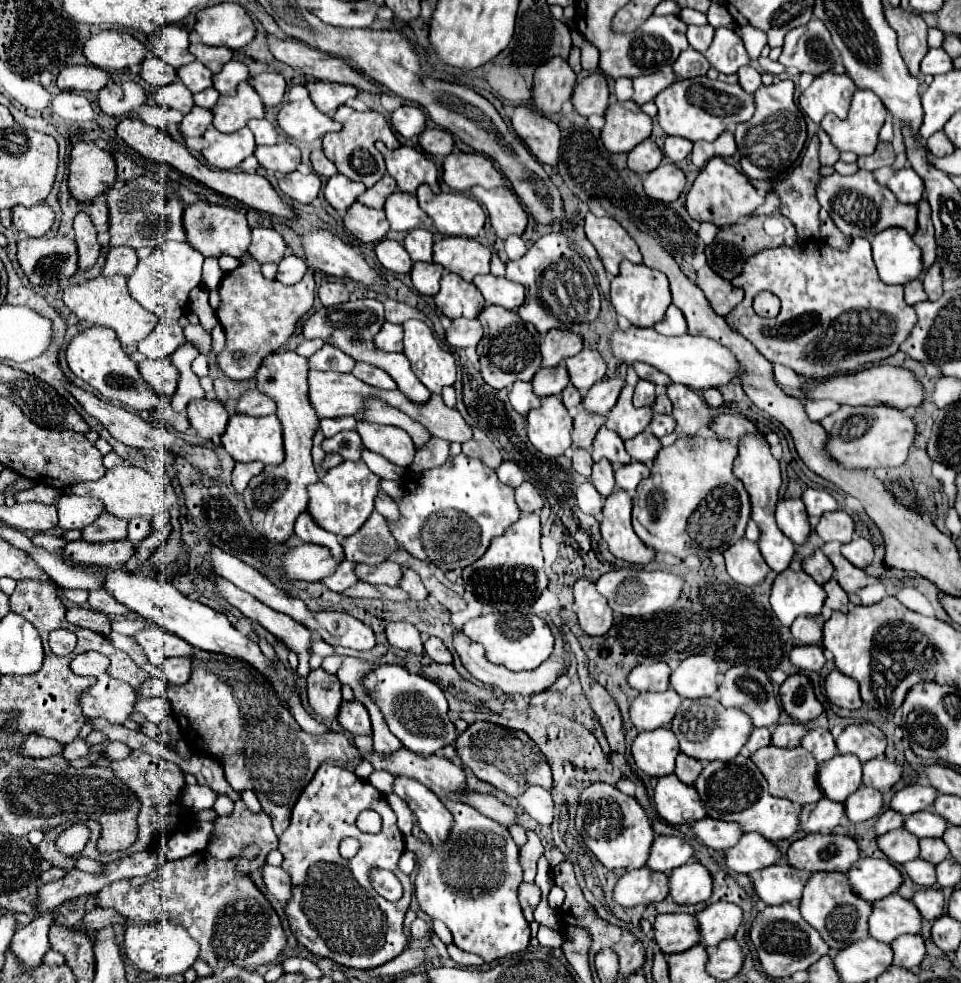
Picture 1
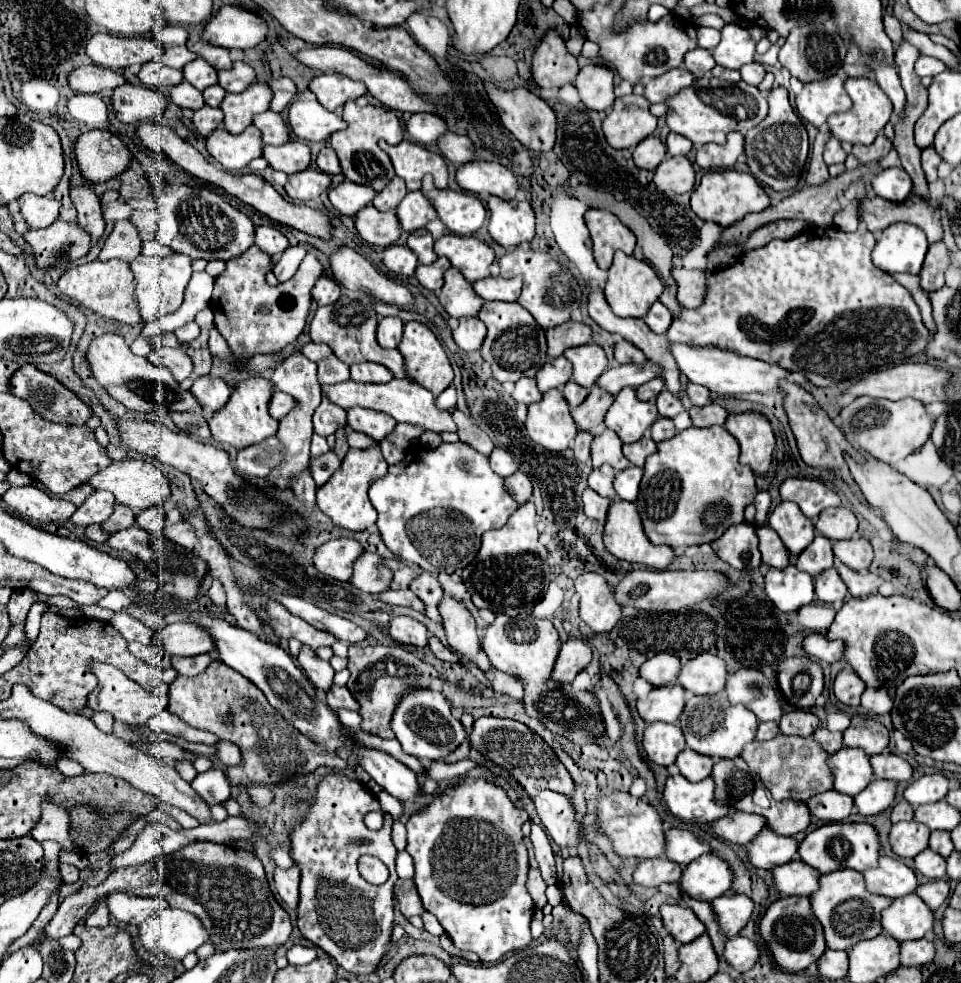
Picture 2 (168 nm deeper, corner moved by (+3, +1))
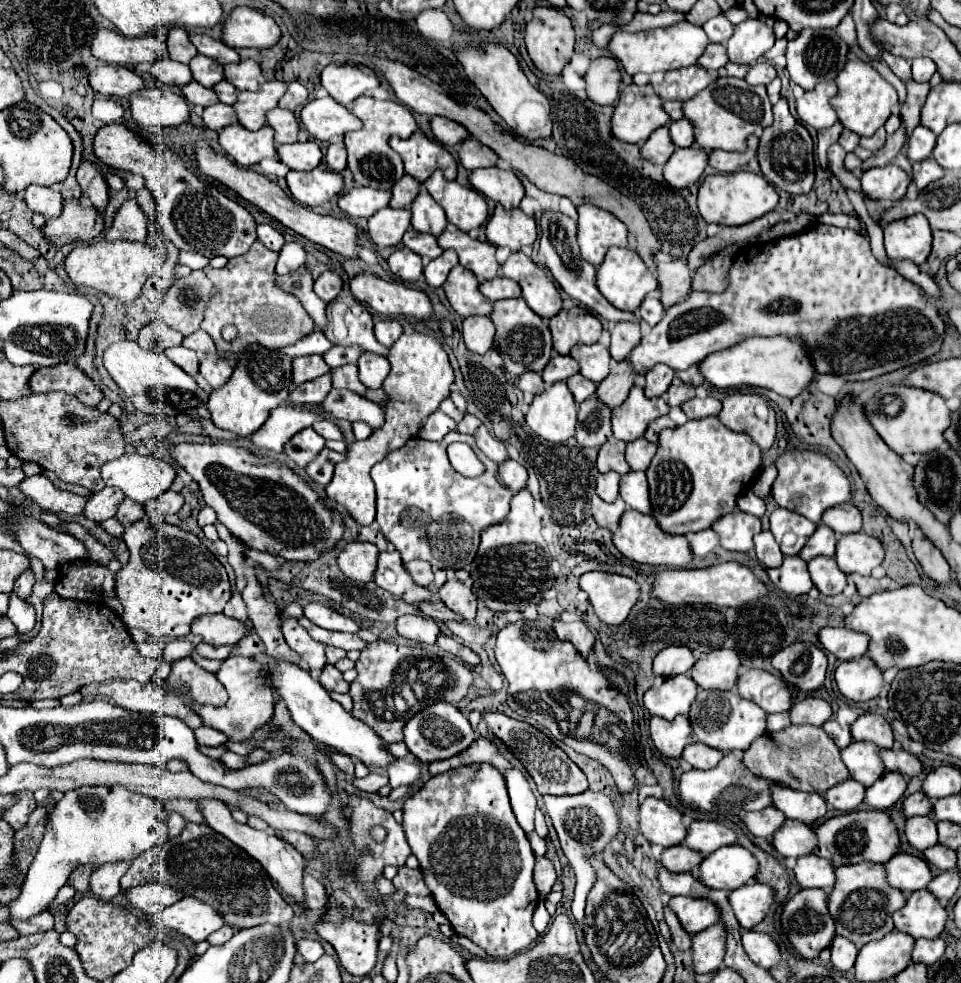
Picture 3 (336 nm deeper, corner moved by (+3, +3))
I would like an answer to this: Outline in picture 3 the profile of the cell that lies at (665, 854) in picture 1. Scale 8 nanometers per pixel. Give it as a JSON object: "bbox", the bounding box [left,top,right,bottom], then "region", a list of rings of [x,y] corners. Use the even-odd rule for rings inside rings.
{"bbox":[684,821,736,855],"region":[[[694,821],[684,839],[684,845],[704,855],[710,855],[716,849],[724,845],[734,845],[734,843],[736,843],[734,829],[722,825],[720,821]]]}

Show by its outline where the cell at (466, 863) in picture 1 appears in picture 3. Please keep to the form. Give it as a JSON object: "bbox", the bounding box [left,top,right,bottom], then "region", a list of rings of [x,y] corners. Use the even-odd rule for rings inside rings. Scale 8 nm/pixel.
{"bbox":[402,763,538,959],"region":[[[470,763],[430,777],[420,791],[404,801],[402,813],[402,827],[412,853],[420,861],[426,885],[458,935],[472,939],[494,959],[512,957],[538,939],[532,927],[532,913],[538,905],[538,891],[532,881],[534,853],[510,809],[506,781],[496,767],[490,763]]]}

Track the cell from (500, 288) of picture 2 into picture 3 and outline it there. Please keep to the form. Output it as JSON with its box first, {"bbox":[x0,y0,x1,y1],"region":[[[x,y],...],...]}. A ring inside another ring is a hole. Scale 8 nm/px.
{"bbox":[480,277,520,301],"region":[[[496,277],[490,281],[484,281],[480,285],[480,293],[484,297],[488,297],[490,301],[498,301],[498,299],[510,299],[510,297],[520,297],[520,285],[512,279],[506,277]]]}

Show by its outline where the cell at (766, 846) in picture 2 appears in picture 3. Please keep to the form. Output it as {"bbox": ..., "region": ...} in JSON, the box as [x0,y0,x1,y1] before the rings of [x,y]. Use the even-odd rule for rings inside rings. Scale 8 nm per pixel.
{"bbox":[774,821,816,857],"region":[[[786,821],[782,829],[774,835],[774,849],[782,857],[802,857],[814,851],[816,833],[812,825],[804,825],[800,821]]]}

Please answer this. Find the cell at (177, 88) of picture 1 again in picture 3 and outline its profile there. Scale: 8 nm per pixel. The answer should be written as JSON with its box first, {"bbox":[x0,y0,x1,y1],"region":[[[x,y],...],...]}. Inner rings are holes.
{"bbox":[182,81,218,107],"region":[[[190,81],[188,85],[184,85],[184,87],[182,87],[182,93],[184,93],[186,101],[192,103],[192,105],[208,107],[208,105],[212,105],[212,103],[218,103],[216,93],[214,93],[212,89],[208,89],[208,87],[200,85],[198,81]]]}

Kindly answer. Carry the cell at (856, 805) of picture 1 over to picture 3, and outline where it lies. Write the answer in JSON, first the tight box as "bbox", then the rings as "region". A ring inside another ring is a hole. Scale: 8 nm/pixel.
{"bbox":[866,771,908,809],"region":[[[886,771],[874,785],[866,789],[866,803],[874,809],[888,809],[892,807],[906,791],[908,779],[902,773]]]}

